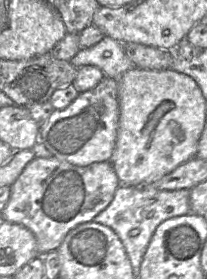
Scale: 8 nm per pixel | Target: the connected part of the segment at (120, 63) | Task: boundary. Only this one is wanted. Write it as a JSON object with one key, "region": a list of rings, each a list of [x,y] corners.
{"region":[[[105,36],[90,48],[80,49],[70,62],[76,68],[85,65],[96,66],[103,71],[105,77],[114,79],[135,68],[124,51],[124,44],[109,36]]]}

